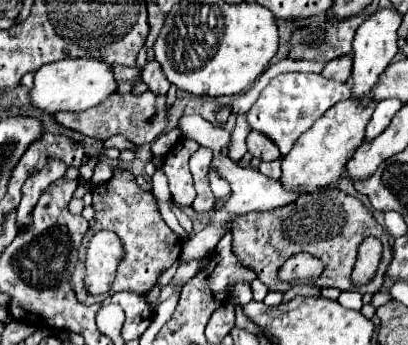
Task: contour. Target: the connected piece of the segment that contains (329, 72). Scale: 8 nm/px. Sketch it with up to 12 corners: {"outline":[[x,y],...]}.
{"outline":[[352,55],[332,59],[322,77],[348,81]]}

